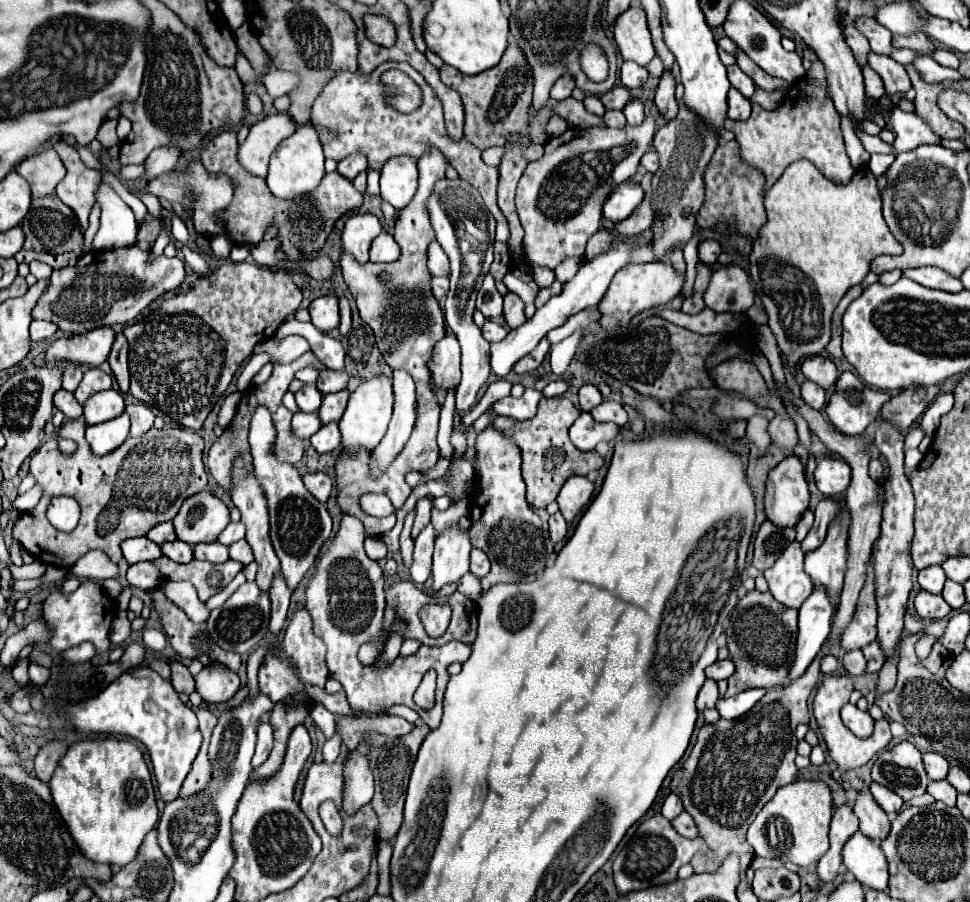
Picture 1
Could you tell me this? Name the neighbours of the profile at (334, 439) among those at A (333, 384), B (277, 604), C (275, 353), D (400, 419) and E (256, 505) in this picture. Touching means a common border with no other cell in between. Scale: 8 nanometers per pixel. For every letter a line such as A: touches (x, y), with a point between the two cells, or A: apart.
A: apart
B: apart
C: apart
D: apart
E: apart

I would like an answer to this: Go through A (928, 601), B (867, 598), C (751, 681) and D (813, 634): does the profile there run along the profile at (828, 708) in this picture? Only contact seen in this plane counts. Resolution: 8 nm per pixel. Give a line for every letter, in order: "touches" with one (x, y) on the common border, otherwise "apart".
A: apart
B: apart
C: apart
D: apart

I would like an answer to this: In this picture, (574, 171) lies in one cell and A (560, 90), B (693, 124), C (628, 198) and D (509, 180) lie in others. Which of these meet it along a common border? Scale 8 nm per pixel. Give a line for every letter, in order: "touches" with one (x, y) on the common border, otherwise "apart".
A: apart
B: touches (652, 140)
C: touches (610, 193)
D: touches (515, 204)

